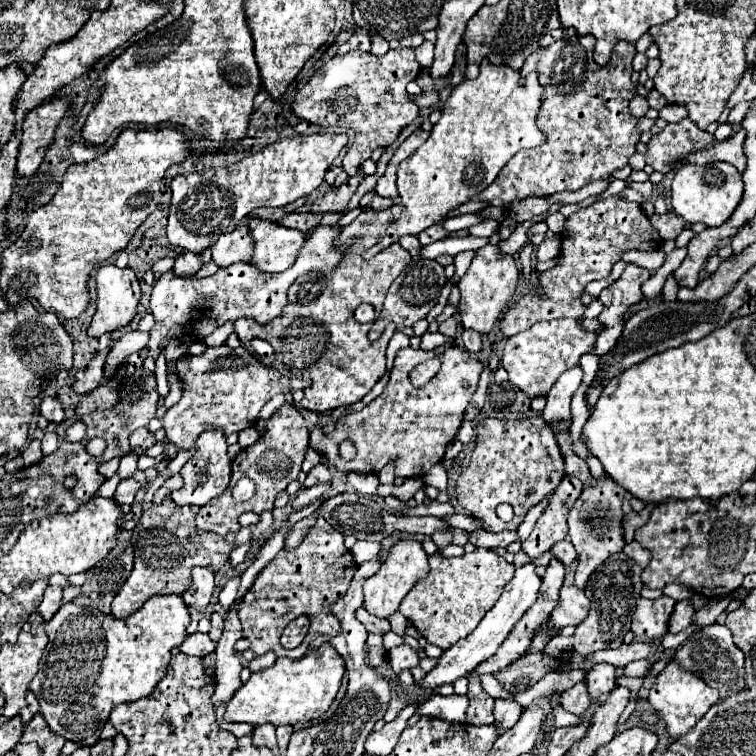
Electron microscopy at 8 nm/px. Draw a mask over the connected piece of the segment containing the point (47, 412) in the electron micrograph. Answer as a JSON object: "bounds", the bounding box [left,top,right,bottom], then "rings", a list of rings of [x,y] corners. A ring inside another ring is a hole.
{"bounds":[39,396,65,424],"rings":[[[47,396],[41,400],[41,406],[39,406],[39,412],[49,420],[49,422],[55,422],[59,424],[63,418],[65,418],[65,408],[63,404],[59,402],[57,396]]]}

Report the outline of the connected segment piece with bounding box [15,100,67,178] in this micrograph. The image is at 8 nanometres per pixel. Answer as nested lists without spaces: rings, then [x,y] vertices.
[[[49,100],[27,112],[23,120],[23,138],[17,154],[17,176],[31,176],[43,160],[53,140],[53,130],[67,110],[65,100]]]

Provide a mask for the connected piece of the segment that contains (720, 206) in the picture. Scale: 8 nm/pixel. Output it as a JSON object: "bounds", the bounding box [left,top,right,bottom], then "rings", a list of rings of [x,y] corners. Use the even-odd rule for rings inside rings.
{"bounds":[671,162,743,226],"rings":[[[713,162],[713,164],[683,164],[673,178],[671,184],[671,206],[677,216],[685,222],[695,224],[703,222],[707,226],[721,226],[725,220],[731,218],[735,208],[743,198],[743,180],[741,172],[727,162]]]}

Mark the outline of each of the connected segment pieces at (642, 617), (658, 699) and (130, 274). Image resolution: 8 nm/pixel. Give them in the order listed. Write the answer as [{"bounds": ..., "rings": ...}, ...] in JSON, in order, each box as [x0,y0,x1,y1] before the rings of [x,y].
[{"bounds":[631,596,675,638],"rings":[[[661,596],[657,600],[641,598],[637,602],[631,630],[639,638],[663,638],[669,632],[669,618],[673,614],[675,600]]]},{"bounds":[649,660,719,742],"rings":[[[673,660],[665,666],[665,670],[661,674],[657,674],[655,684],[649,692],[649,704],[653,706],[653,710],[665,720],[667,724],[667,732],[669,732],[669,742],[675,742],[679,736],[683,736],[685,732],[689,732],[695,722],[719,700],[719,692],[709,688],[701,678],[683,672]]]},{"bounds":[87,264,141,338],"rings":[[[103,264],[97,270],[95,288],[97,288],[97,310],[95,310],[95,316],[93,316],[87,332],[89,332],[89,336],[99,338],[133,320],[135,308],[141,298],[141,288],[139,288],[139,280],[131,268],[117,268],[115,264]]]}]

